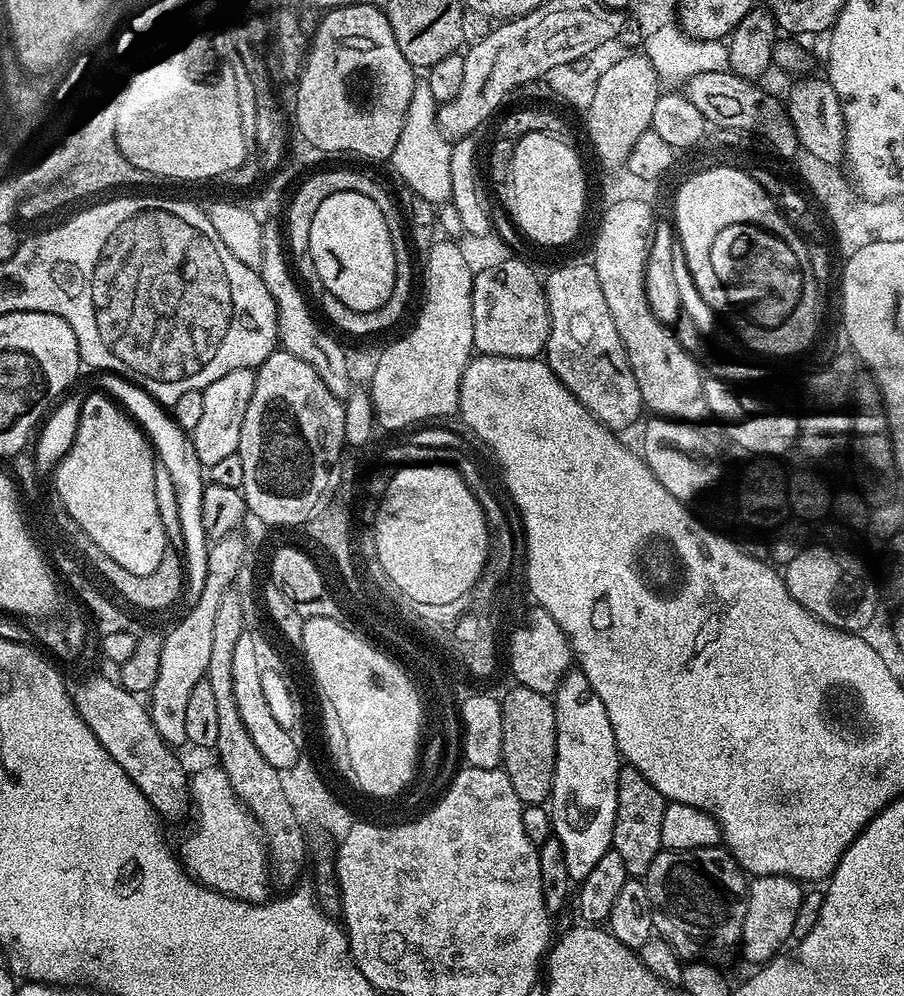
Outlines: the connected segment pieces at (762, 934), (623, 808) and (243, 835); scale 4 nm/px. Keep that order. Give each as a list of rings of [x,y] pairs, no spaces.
[[[757,876],[749,883],[739,947],[744,948],[745,958],[753,960],[753,965],[763,965],[783,949],[780,947],[784,939],[787,941],[794,930],[794,918],[798,918],[798,906],[804,893],[801,881],[791,880],[788,876]]]
[[[624,764],[618,774],[618,808],[614,818],[611,851],[617,852],[626,865],[629,877],[642,878],[650,870],[650,862],[662,851],[662,814],[666,801],[634,766]]]
[[[219,766],[200,768],[190,776],[190,808],[196,811],[192,833],[178,844],[178,859],[184,871],[199,884],[247,904],[263,904],[269,899],[270,865],[268,849],[260,827],[244,803],[234,794],[230,778]]]

